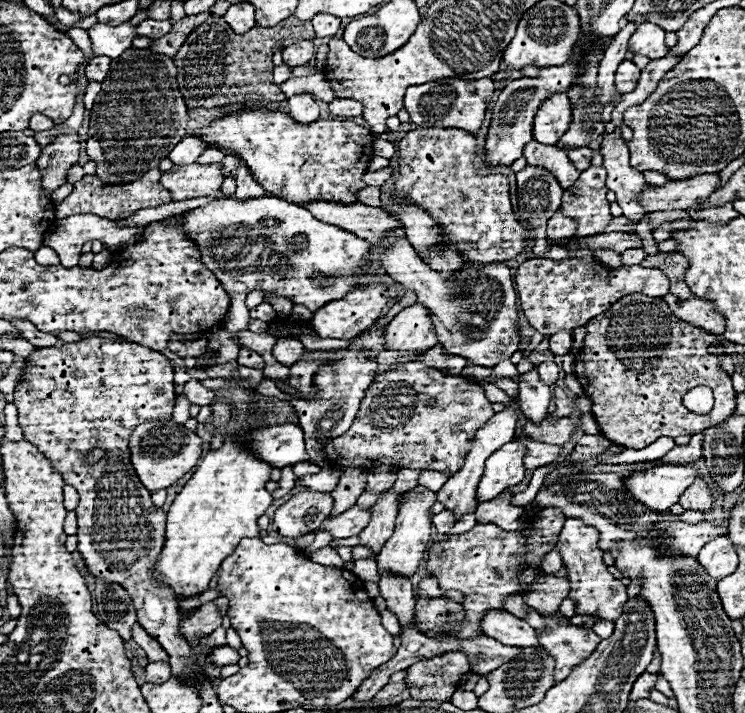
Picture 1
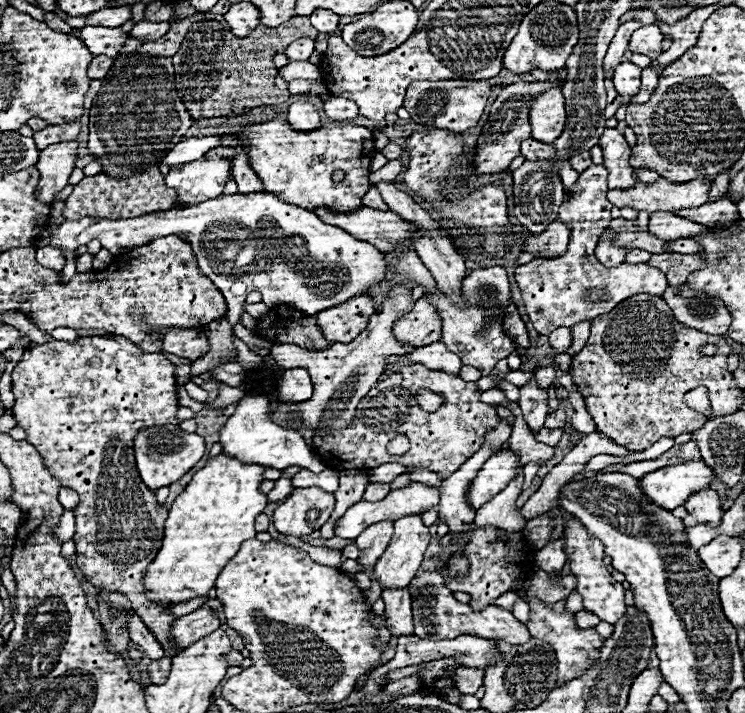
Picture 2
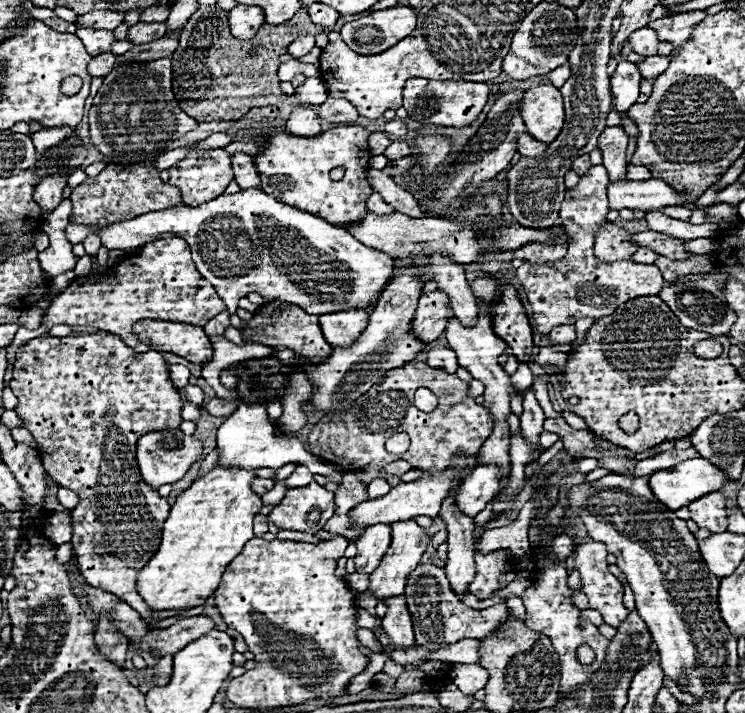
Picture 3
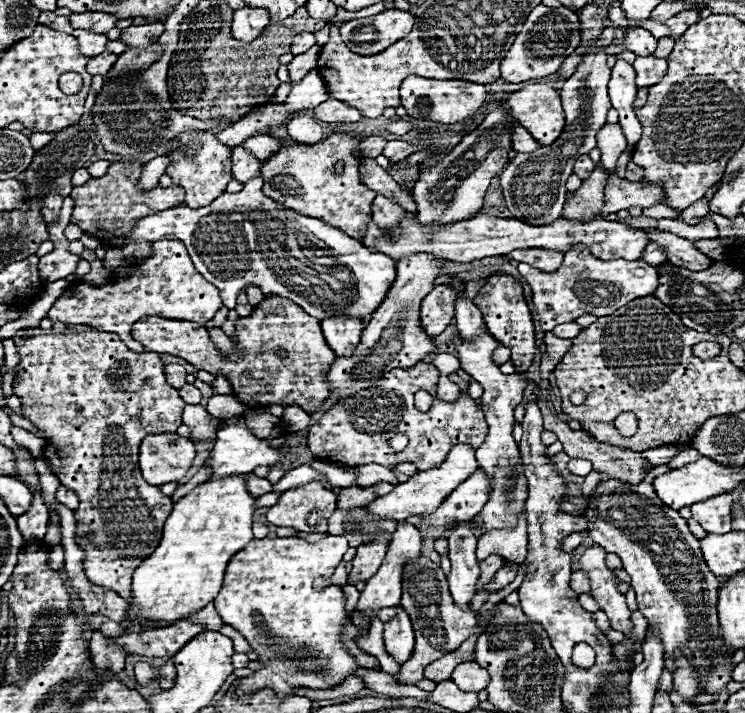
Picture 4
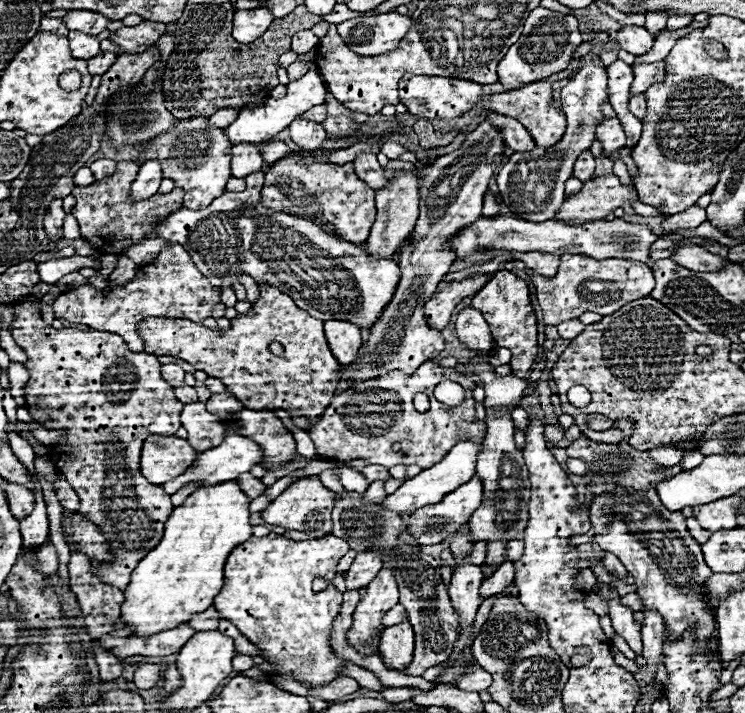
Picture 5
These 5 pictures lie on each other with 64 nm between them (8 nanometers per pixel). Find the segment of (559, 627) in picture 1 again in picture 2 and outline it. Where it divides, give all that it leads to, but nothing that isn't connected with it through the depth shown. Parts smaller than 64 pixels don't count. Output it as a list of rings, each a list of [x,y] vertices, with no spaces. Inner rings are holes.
[[[528,598],[526,602],[530,606],[530,622],[526,622],[526,628],[532,632],[532,636],[550,642],[558,656],[558,684],[566,684],[568,680],[582,676],[584,668],[592,668],[592,664],[596,664],[596,658],[600,658],[600,648],[604,646],[606,638],[602,638],[596,628],[580,630],[574,622],[574,612],[566,610],[566,600],[560,600],[554,606],[546,606],[538,598]]]

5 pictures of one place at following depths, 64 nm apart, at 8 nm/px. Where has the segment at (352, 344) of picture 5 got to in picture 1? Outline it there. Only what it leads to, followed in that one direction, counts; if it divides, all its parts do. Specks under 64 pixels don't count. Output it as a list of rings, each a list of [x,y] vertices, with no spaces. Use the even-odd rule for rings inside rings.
[[[368,284],[368,286],[358,286],[352,292],[348,292],[346,298],[334,300],[322,308],[318,308],[312,314],[312,328],[322,336],[322,338],[340,338],[340,340],[350,340],[364,332],[364,328],[372,326],[376,318],[384,314],[382,308],[388,304],[388,290],[382,284]]]

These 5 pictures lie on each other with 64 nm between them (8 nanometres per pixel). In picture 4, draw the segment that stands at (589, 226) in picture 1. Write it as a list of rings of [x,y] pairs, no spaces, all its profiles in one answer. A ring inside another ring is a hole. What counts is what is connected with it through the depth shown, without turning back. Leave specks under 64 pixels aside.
[[[594,170],[590,178],[582,182],[582,188],[566,193],[562,218],[574,222],[590,222],[596,220],[602,208],[602,194],[604,194],[606,174],[602,170]],[[570,250],[564,254],[562,266],[552,272],[540,272],[528,264],[518,264],[520,274],[532,286],[532,302],[538,308],[540,326],[544,332],[558,324],[572,322],[582,314],[610,316],[630,300],[652,296],[658,286],[658,270],[642,260],[598,260],[589,250]]]

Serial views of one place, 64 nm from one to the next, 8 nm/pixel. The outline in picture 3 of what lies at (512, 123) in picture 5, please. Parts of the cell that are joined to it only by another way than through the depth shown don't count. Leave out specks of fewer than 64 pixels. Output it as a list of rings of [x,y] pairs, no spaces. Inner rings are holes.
[[[524,132],[524,136],[518,138],[518,152],[520,152],[522,156],[540,156],[546,148],[548,148],[546,144],[540,144],[540,142],[534,140],[532,136],[528,136],[526,132]]]

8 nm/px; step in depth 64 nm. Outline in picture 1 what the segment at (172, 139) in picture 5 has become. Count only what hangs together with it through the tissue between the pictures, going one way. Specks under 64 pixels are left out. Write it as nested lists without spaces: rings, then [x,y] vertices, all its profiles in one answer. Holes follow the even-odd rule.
[[[190,164],[174,166],[162,174],[160,184],[172,192],[172,200],[190,200],[212,196],[224,180],[222,164]]]

